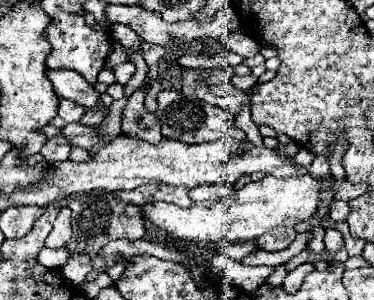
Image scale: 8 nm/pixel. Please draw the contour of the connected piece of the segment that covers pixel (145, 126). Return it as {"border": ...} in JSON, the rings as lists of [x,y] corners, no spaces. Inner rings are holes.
{"border":[[[140,87],[140,89],[136,89],[136,93],[130,95],[128,105],[122,111],[122,133],[134,135],[134,137],[150,141],[150,143],[158,143],[158,139],[162,139],[160,123],[152,113],[148,113],[144,109],[146,93],[142,89],[146,89],[146,87]]]}

